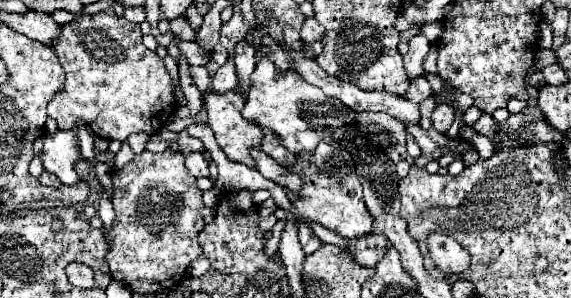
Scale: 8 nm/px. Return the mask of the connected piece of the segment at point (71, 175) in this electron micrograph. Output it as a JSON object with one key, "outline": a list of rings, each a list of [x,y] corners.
{"outline":[[[58,131],[56,135],[42,137],[44,147],[40,159],[46,171],[54,173],[64,185],[74,185],[80,177],[74,171],[74,163],[82,157],[78,151],[78,139],[72,131]]]}

